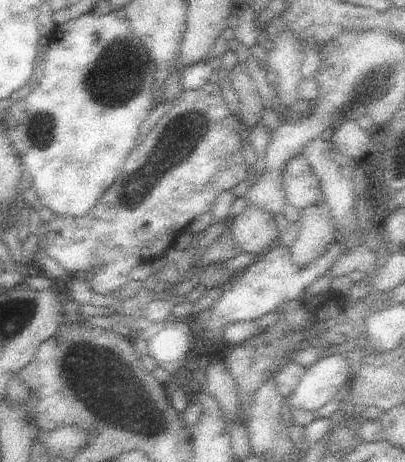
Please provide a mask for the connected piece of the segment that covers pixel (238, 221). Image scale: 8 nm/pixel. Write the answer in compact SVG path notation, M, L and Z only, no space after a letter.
M246 204L228 224L226 233L241 253L257 255L270 248L273 239L282 237L273 220L271 212Z

